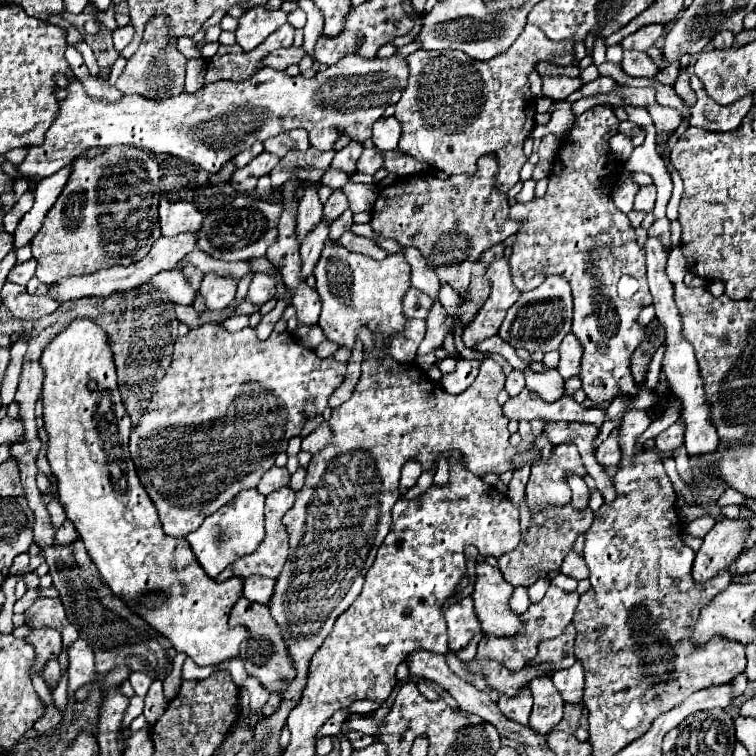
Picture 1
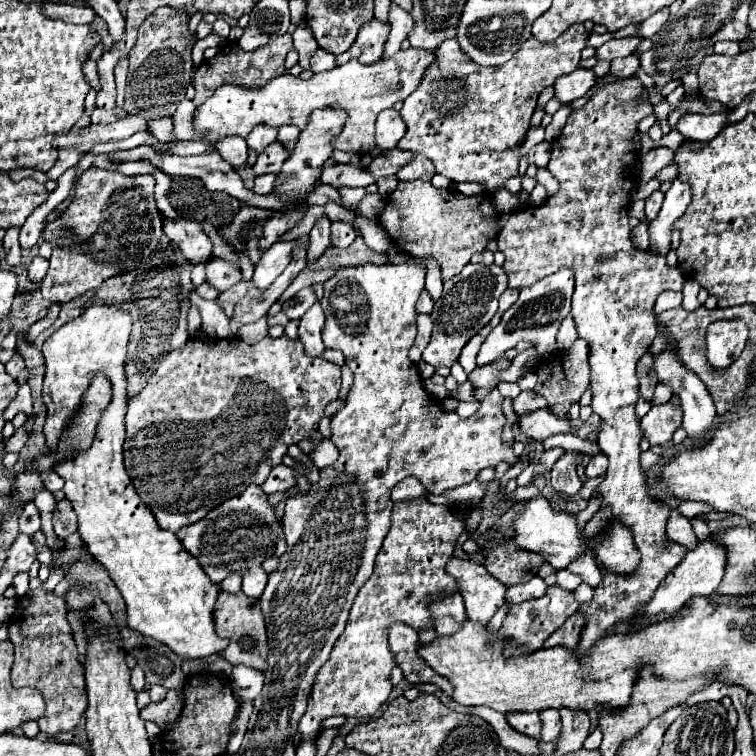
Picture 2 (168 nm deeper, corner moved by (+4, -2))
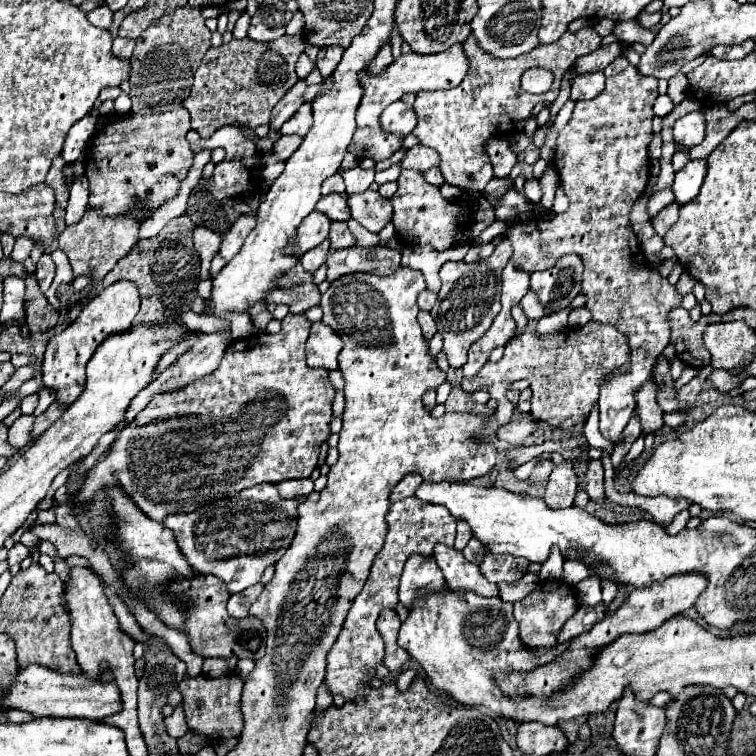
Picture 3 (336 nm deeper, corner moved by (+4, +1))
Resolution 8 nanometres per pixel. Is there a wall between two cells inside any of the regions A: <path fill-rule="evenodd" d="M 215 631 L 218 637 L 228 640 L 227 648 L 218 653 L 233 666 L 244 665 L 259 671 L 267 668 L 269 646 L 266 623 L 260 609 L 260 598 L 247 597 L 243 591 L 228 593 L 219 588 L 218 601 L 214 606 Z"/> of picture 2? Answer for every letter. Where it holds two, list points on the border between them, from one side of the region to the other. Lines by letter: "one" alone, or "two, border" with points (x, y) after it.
A: one

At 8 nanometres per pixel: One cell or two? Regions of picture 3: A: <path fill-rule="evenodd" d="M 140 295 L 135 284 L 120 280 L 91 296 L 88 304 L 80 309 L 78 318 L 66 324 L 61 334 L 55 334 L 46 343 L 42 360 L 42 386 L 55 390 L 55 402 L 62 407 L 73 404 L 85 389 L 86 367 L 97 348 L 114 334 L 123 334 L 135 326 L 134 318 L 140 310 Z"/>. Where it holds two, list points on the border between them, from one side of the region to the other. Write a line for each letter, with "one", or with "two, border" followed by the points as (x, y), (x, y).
A: one

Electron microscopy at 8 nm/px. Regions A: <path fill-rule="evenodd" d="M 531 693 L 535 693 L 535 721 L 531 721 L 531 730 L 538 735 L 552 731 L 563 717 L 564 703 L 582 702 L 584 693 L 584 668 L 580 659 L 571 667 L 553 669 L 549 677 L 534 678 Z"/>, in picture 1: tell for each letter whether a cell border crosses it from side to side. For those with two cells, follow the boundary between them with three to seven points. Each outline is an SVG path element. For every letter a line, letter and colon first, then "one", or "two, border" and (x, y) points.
A: two, border (548, 677), (552, 680), (565, 702)

